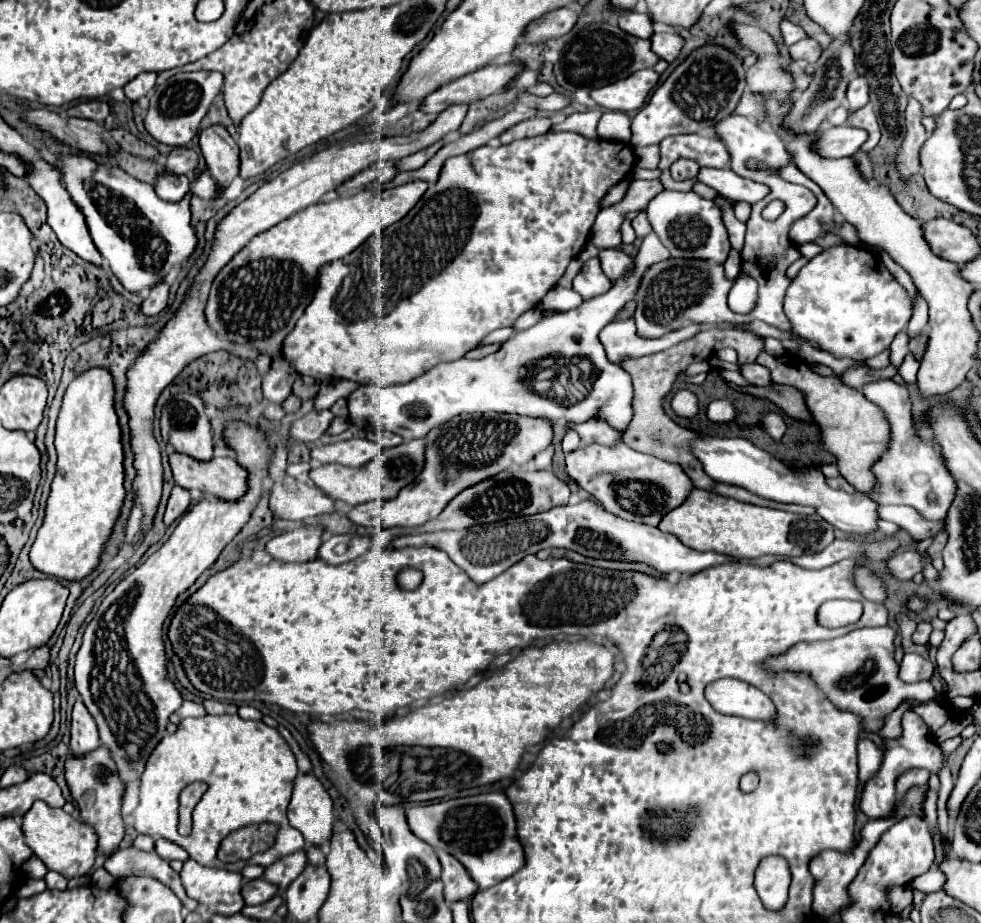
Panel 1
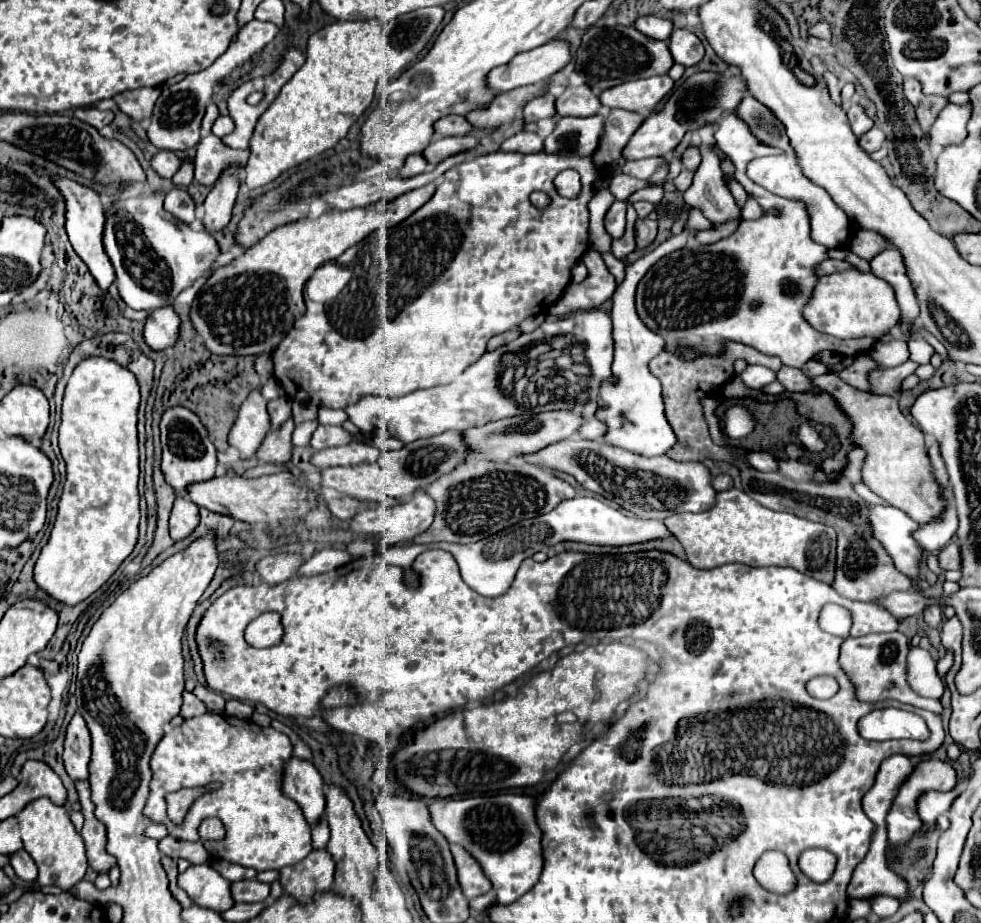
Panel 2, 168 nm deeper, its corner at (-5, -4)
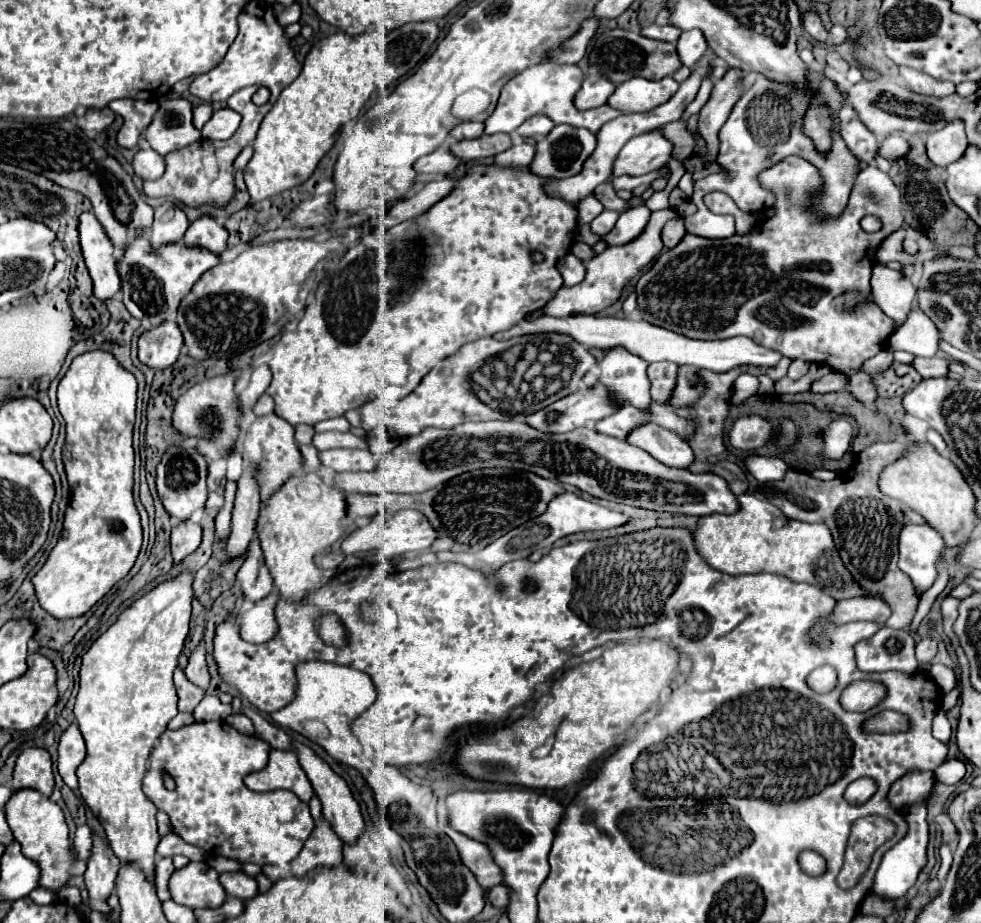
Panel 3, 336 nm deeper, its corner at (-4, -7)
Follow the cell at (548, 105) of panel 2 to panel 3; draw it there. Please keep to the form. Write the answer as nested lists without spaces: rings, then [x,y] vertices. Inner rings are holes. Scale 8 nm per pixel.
[[[534,115],[528,121],[524,121],[524,125],[520,125],[516,131],[522,137],[536,137],[536,135],[544,137],[552,131],[552,127],[554,127],[554,123],[546,115]]]

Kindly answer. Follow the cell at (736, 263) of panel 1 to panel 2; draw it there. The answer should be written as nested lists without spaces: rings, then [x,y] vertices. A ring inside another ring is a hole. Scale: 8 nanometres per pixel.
[[[700,209],[691,210],[685,229],[679,236],[673,236],[659,244],[653,252],[645,254],[637,262],[629,264],[625,268],[625,278],[617,286],[613,294],[613,340],[615,340],[615,358],[611,364],[611,372],[617,376],[617,384],[603,384],[601,392],[597,396],[597,412],[595,418],[601,420],[607,426],[607,432],[603,436],[605,444],[615,444],[617,448],[625,448],[629,452],[637,452],[641,456],[661,456],[665,454],[673,444],[675,444],[675,434],[663,414],[663,402],[661,402],[661,384],[659,380],[649,372],[647,364],[651,358],[655,358],[659,352],[665,350],[665,340],[651,332],[641,318],[637,316],[635,310],[635,288],[639,280],[645,276],[645,272],[663,256],[669,252],[681,250],[687,242],[690,228],[701,228],[708,230],[712,228],[712,223],[703,215]]]

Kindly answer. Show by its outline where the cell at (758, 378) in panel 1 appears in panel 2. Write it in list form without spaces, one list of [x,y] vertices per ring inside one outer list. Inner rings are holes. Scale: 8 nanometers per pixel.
[[[783,366],[781,370],[777,370],[777,380],[785,386],[787,392],[805,392],[811,388],[809,378],[799,368]]]

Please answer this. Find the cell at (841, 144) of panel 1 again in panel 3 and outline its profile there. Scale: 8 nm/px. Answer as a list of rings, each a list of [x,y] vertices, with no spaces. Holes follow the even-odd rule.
[[[890,135],[890,137],[886,137],[884,143],[882,143],[882,147],[880,147],[880,155],[886,157],[888,161],[896,161],[896,159],[908,155],[908,151],[910,151],[910,143],[902,135]]]

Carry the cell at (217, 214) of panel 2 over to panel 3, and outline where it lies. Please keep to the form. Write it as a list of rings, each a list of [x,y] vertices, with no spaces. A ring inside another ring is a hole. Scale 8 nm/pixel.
[[[208,215],[196,219],[188,227],[182,239],[182,243],[188,247],[204,247],[216,255],[224,253],[226,241],[228,241],[228,231],[222,225],[218,225],[214,219],[210,219]]]

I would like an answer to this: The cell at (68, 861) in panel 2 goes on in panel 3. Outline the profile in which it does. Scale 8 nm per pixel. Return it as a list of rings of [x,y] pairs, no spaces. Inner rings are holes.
[[[18,789],[10,795],[8,803],[4,805],[4,811],[6,811],[6,821],[14,833],[14,839],[22,845],[22,853],[38,861],[42,869],[42,877],[40,877],[42,887],[50,891],[58,891],[72,875],[84,875],[86,863],[78,861],[76,853],[70,851],[64,813],[54,801],[50,801],[36,789]]]

